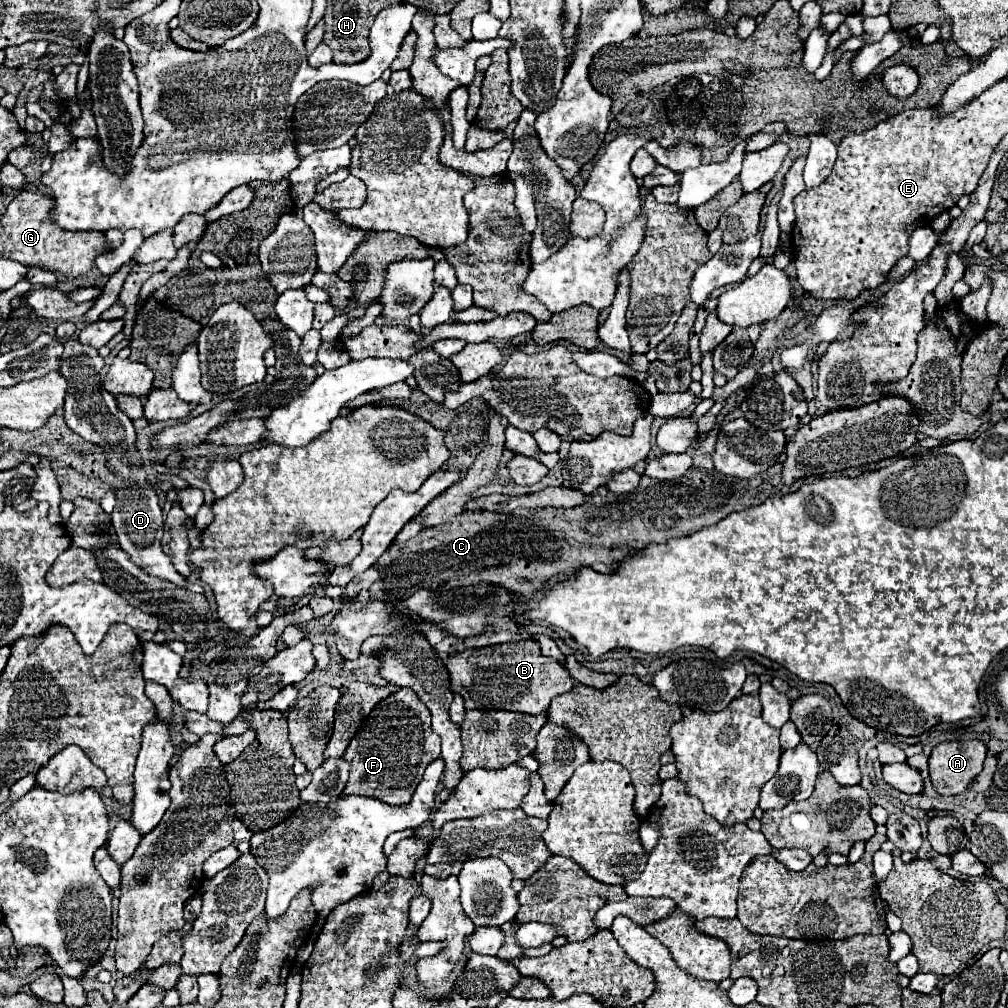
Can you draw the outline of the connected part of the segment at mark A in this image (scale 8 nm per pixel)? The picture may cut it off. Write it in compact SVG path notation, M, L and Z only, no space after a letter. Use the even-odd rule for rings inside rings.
M981 740L943 742L933 748L929 776L939 794L961 794L983 768L987 746Z

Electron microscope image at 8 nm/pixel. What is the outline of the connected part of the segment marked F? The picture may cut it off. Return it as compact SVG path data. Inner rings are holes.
M399 688L373 708L365 724L349 742L343 760L349 762L351 774L341 796L357 794L383 800L391 806L405 806L411 802L425 768L439 758L439 754L441 740L431 730L431 714L427 706L415 692L411 692L411 688Z

